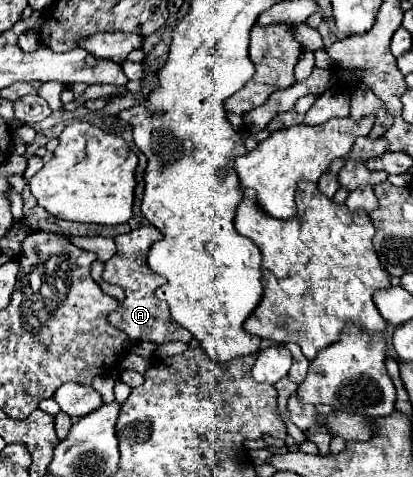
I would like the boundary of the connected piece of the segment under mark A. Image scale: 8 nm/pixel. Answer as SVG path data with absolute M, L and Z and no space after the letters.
M148 225L148 227L138 227L126 235L118 235L114 241L116 241L116 255L106 261L104 265L104 275L102 279L106 283L114 283L114 285L120 285L126 293L126 299L120 303L120 307L116 311L112 311L112 315L108 315L108 323L112 323L112 327L124 331L130 339L134 341L154 341L154 343L166 343L166 341L182 341L182 343L190 343L192 341L192 333L190 331L184 331L184 327L180 327L172 317L170 317L170 311L168 311L168 305L160 299L156 299L154 291L166 283L164 277L156 275L148 263L146 263L146 257L148 257L148 251L152 247L154 241L162 239L162 233Z

